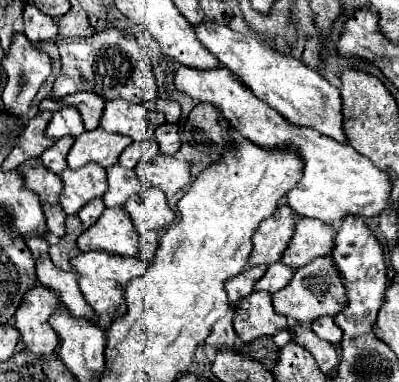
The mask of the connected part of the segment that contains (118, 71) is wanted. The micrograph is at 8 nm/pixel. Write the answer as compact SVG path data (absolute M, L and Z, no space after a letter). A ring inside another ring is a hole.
M108 29L92 37L60 41L58 47L60 47L62 73L54 81L54 87L52 87L54 97L66 97L78 91L92 91L104 99L126 97L128 101L134 101L134 103L152 101L158 97L150 55L144 47L138 45L136 37L130 31ZM138 75L142 77L138 79Z

